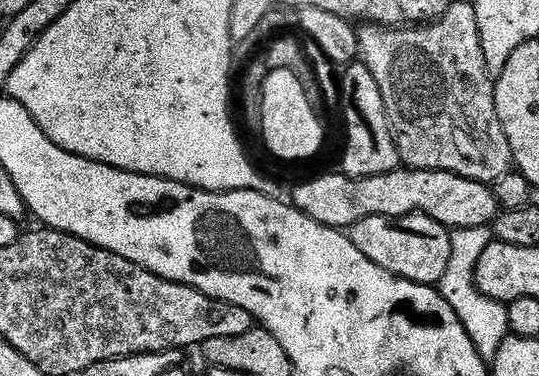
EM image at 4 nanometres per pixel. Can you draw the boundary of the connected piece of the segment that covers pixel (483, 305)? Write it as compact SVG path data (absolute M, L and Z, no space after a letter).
M490 226L453 231L450 235L452 256L448 260L448 272L444 272L444 276L436 284L444 300L448 300L456 316L460 316L460 324L464 324L464 332L468 332L472 344L476 344L478 355L487 360L493 360L496 352L500 352L500 344L510 334L507 303L484 296L484 292L480 292L474 279L476 264L480 264L480 256L484 256L484 248L488 248L490 241L492 241Z

